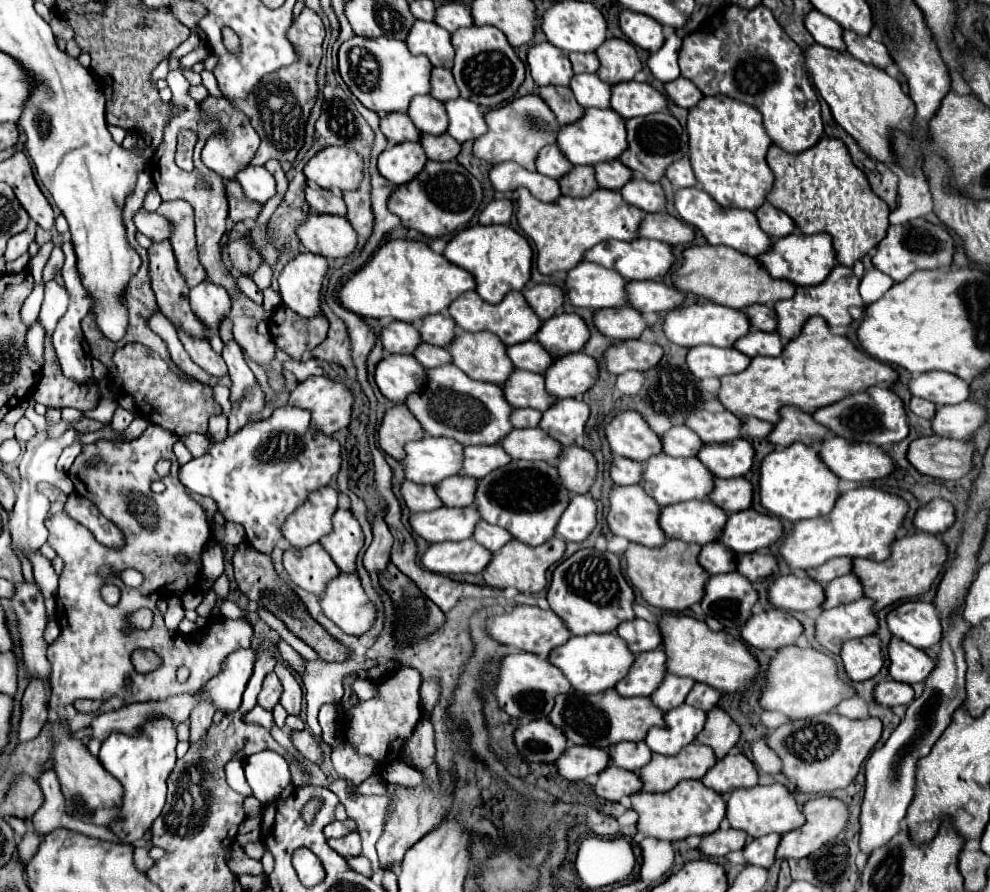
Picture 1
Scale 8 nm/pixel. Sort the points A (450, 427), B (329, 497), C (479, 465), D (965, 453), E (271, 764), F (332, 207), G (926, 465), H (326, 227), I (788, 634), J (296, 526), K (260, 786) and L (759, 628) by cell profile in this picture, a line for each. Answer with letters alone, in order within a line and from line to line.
A
B J
C
D G
E K
F
H
I L

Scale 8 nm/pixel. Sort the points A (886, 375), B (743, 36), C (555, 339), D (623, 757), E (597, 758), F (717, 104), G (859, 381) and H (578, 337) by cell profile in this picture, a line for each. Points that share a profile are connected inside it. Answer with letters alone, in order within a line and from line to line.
A G
B
C H
D
E
F

